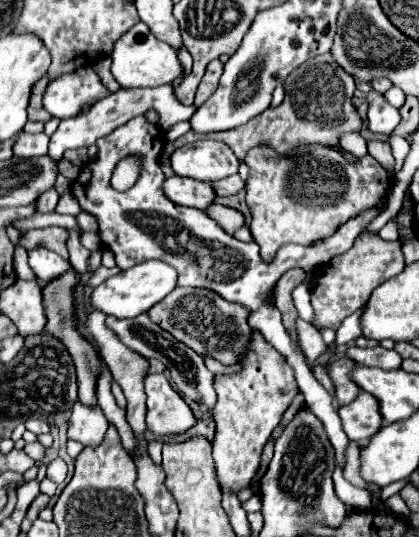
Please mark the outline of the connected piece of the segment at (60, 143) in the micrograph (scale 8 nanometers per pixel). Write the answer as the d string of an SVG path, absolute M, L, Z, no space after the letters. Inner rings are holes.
M164 84L162 88L120 88L118 92L106 96L106 100L98 100L98 104L92 106L92 110L88 110L86 114L78 114L66 120L60 120L60 126L56 128L56 132L50 136L50 148L48 154L54 160L60 160L62 154L66 150L72 148L88 148L92 144L96 144L98 138L106 136L108 132L112 132L114 128L118 128L120 124L128 122L134 116L142 116L146 110L154 108L160 118L164 120L164 130L168 130L172 124L182 122L182 120L190 120L190 116L194 114L194 106L184 106L178 104L178 98L174 96L174 86L172 84Z

